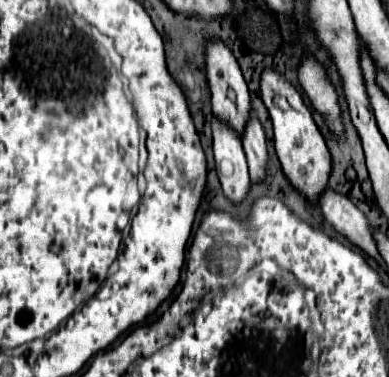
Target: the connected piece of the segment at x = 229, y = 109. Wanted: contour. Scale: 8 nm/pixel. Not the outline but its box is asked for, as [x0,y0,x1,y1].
[205,39,251,137]

